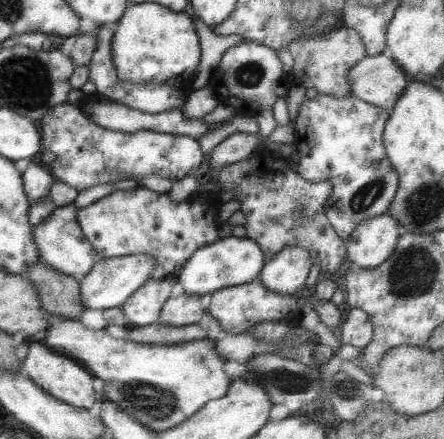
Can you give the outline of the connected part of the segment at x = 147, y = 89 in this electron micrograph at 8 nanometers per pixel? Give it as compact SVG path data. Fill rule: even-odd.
M117 23L105 24L96 27L96 46L93 52L89 70L89 86L95 87L97 93L109 97L113 102L127 105L127 107L138 109L145 113L161 113L175 108L183 107L185 99L177 95L177 89L167 84L157 85L156 83L124 83L117 77L117 70L113 65L111 44Z

